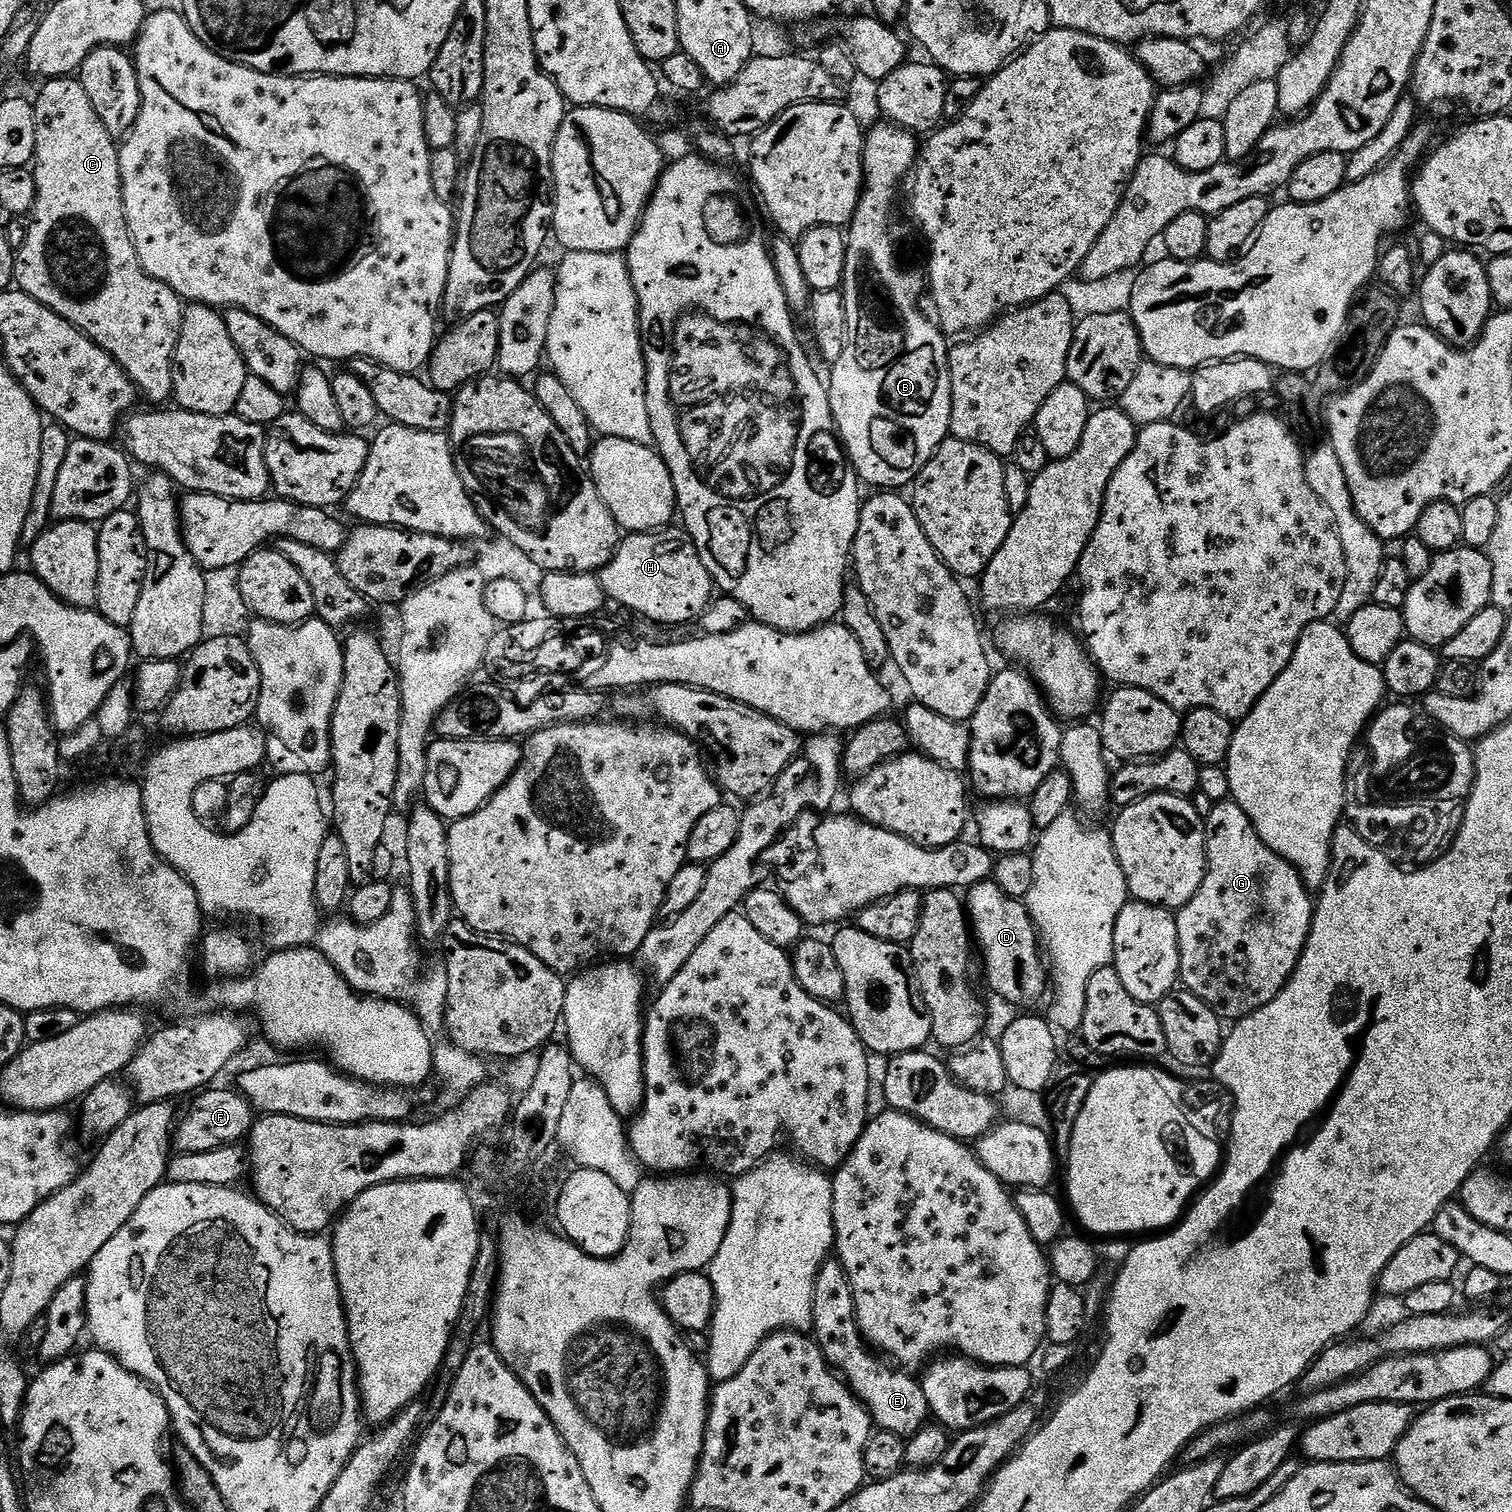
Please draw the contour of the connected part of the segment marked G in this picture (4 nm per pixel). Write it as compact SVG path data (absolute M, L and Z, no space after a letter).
M1235 802L1213 803L1210 809L1212 809L1212 813L1207 813L1204 826L1208 869L1202 878L1202 886L1198 886L1198 894L1194 894L1194 898L1190 898L1190 902L1186 902L1186 906L1182 906L1175 913L1178 926L1178 950L1180 951L1179 983L1189 992L1197 995L1206 1006L1212 1007L1219 1017L1228 1022L1235 1022L1248 1016L1254 1010L1266 1006L1266 1002L1273 1000L1294 974L1310 934L1314 900L1313 897L1308 897L1311 896L1310 890L1304 885L1304 879L1300 877L1298 870L1294 870L1294 866L1290 866L1290 862L1286 862L1278 854L1274 854L1274 850L1270 850L1270 846L1266 846L1266 842L1262 842L1262 838L1258 838L1258 830L1254 830L1250 818L1246 818L1246 814Z

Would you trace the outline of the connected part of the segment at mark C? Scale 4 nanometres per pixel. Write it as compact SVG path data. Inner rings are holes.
M48 78L41 84L40 93L34 96L37 194L27 221L28 233L15 249L15 287L86 333L116 359L143 399L145 396L156 403L153 405L163 405L163 400L171 401L174 396L172 370L185 305L170 286L146 275L138 262L124 217L120 149L106 126L102 126L102 118L94 114L90 94L82 90L76 78Z

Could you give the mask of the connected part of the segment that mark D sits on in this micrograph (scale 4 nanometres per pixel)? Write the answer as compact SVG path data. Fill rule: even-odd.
M989 878L967 889L966 911L975 943L978 948L980 944L980 952L984 955L984 972L988 975L989 986L1006 1003L1017 1004L1020 1010L1035 1009L1032 1007L1044 995L1049 995L1050 972L1027 903L1002 894Z

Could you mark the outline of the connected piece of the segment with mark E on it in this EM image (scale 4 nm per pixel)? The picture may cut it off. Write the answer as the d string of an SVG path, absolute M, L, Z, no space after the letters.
M829 1258L818 1270L812 1299L814 1339L826 1362L842 1377L850 1391L864 1404L873 1425L879 1430L890 1430L905 1438L918 1434L929 1423L932 1411L926 1402L926 1390L911 1371L881 1358L870 1347L860 1332L854 1310L854 1294L839 1260Z

